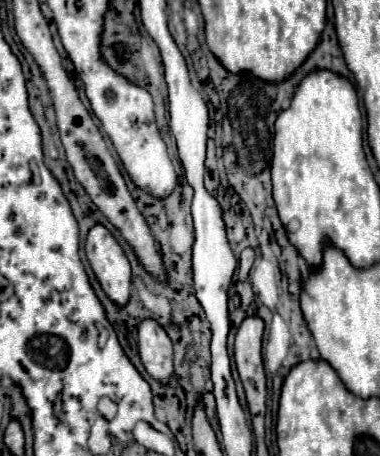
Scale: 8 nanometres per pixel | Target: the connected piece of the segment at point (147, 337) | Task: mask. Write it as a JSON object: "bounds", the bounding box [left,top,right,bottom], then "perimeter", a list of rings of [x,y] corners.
{"bounds":[139,320,173,386],"perimeter":[[[155,320],[139,324],[139,356],[151,378],[167,386],[173,378],[173,344]]]}

